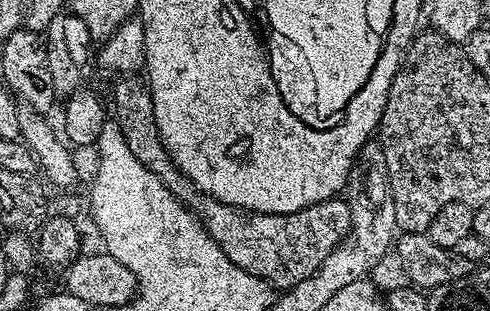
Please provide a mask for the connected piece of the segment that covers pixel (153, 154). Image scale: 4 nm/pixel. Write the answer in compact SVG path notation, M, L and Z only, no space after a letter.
M121 77L113 87L113 103L117 106L115 121L131 145L131 153L171 189L175 198L181 200L205 227L205 232L223 249L223 253L247 273L265 280L277 289L288 289L299 281L309 279L327 261L327 257L336 249L341 240L349 233L351 211L344 198L338 197L319 201L299 213L282 215L259 215L242 211L218 199L205 195L195 184L182 173L171 161L167 149L157 136L157 126L153 120L153 99L149 88L137 77Z

